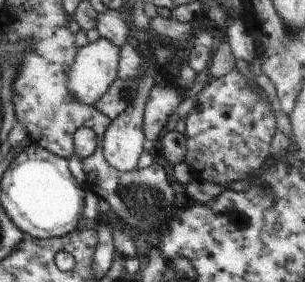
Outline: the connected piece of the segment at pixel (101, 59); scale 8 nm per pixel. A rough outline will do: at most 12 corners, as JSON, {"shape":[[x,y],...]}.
{"shape":[[81,47],[68,72],[76,101],[94,101],[117,78],[120,48]]}

